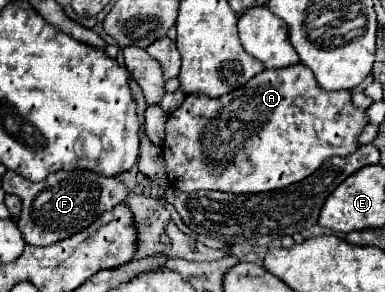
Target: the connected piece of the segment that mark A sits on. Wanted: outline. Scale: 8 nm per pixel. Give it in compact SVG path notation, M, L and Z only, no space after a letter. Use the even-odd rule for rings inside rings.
M296 64L280 70L264 70L248 80L246 86L220 98L188 94L168 116L162 154L168 182L182 192L220 190L232 194L258 194L300 182L332 156L348 156L358 148L356 138L364 126L366 114L352 106L350 92L326 92L318 88L310 68ZM214 154L230 154L230 160L222 162L214 158Z

